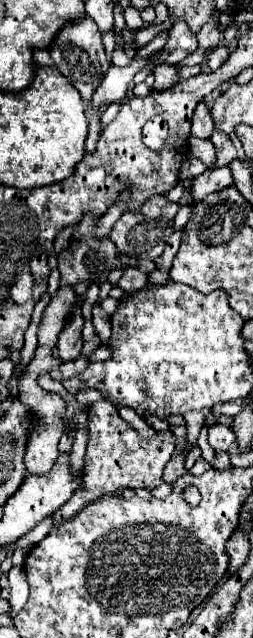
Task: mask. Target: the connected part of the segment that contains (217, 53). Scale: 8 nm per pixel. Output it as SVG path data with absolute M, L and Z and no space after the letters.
M225 45L216 47L212 50L209 56L208 66L211 68L212 71L217 70L226 62L229 55L230 50Z

